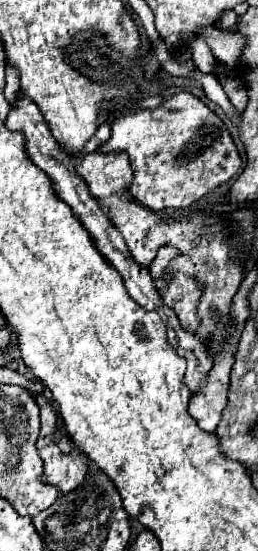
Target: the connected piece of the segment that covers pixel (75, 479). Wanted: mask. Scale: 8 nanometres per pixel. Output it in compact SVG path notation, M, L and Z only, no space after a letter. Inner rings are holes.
M37 397L37 405L41 407L41 431L37 441L37 451L43 459L41 481L57 487L63 495L67 495L83 483L89 461L79 451L63 455L57 445L53 445L53 437L49 437L49 433L53 433L53 407L45 405L41 397Z

